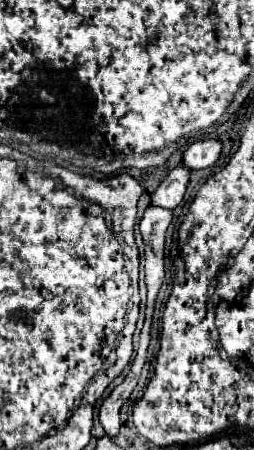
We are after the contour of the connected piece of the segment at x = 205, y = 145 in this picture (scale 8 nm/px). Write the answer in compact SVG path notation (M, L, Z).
M206 138L206 140L198 140L194 144L190 144L184 152L184 164L190 170L200 170L200 168L208 168L214 166L216 160L220 158L222 152L222 142L216 138Z

